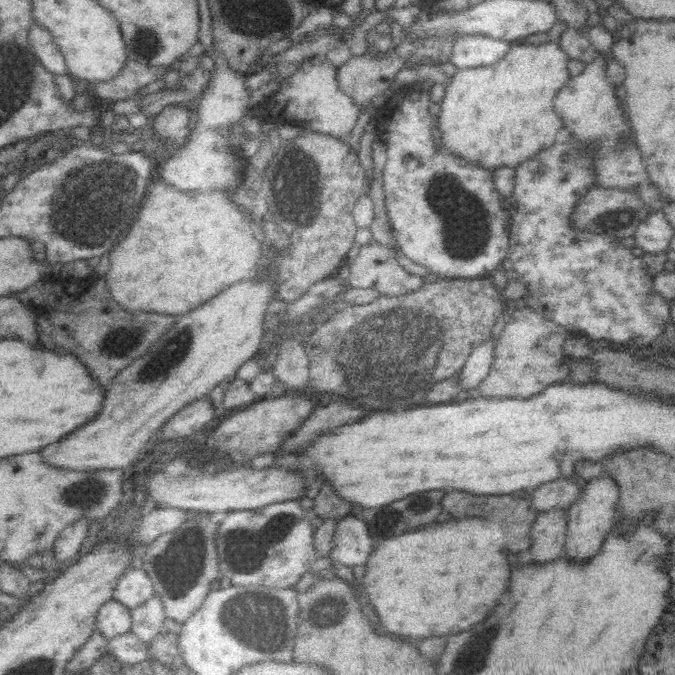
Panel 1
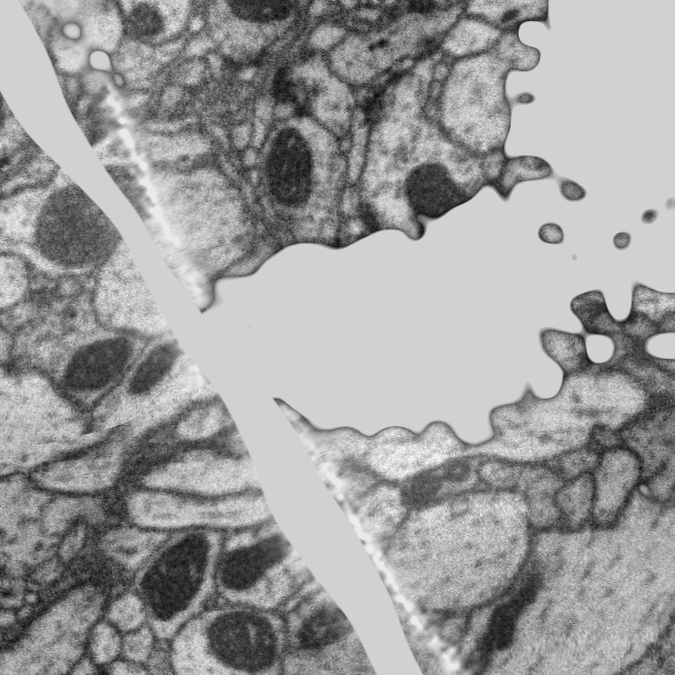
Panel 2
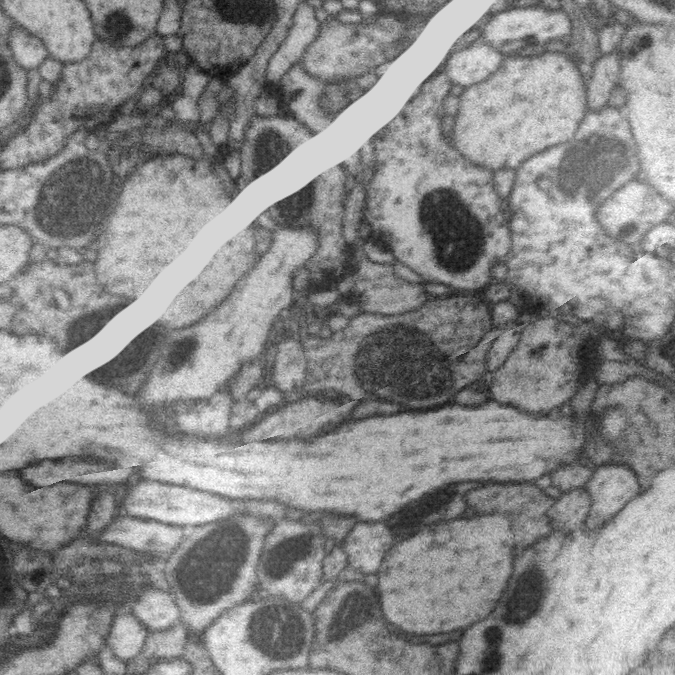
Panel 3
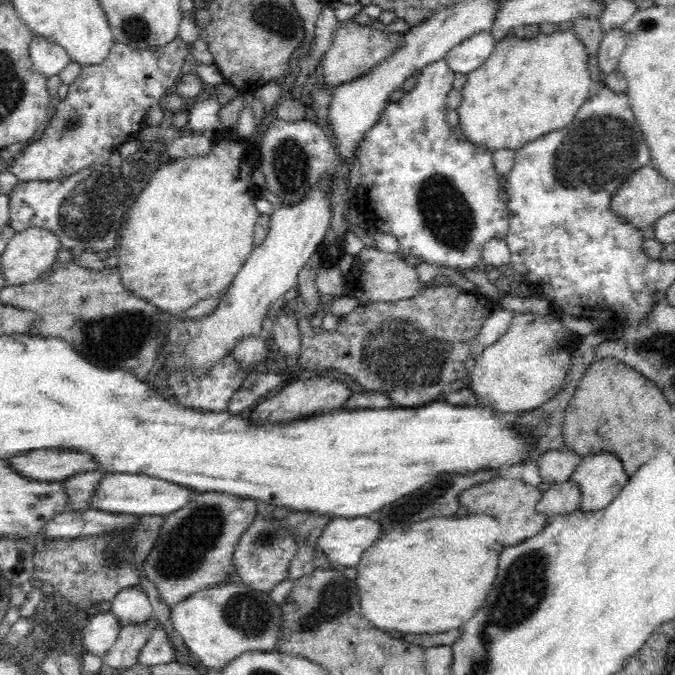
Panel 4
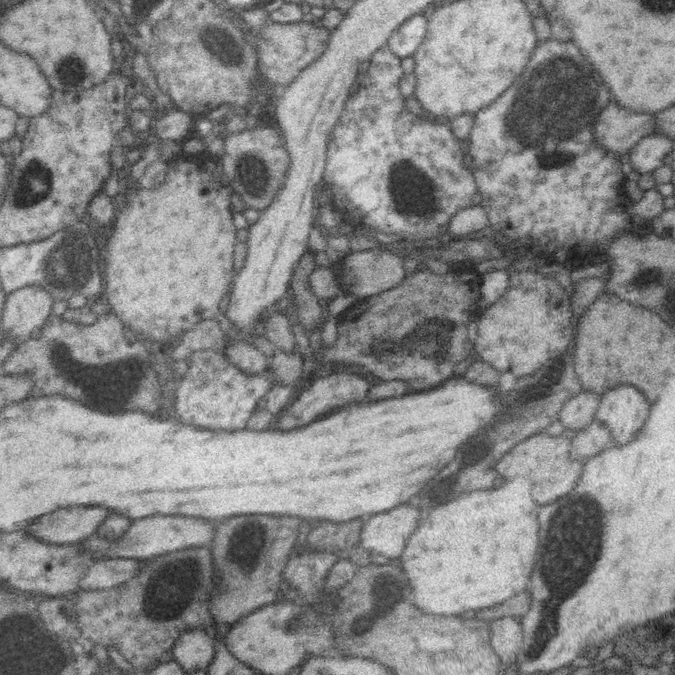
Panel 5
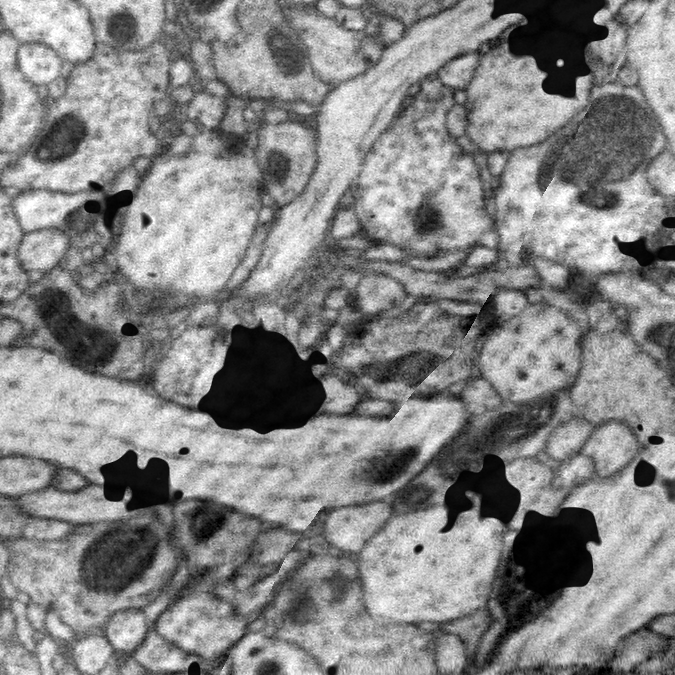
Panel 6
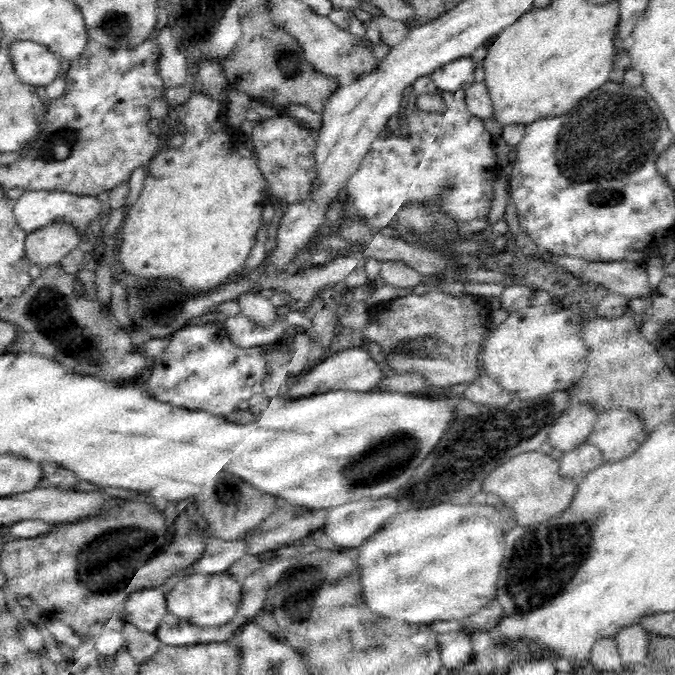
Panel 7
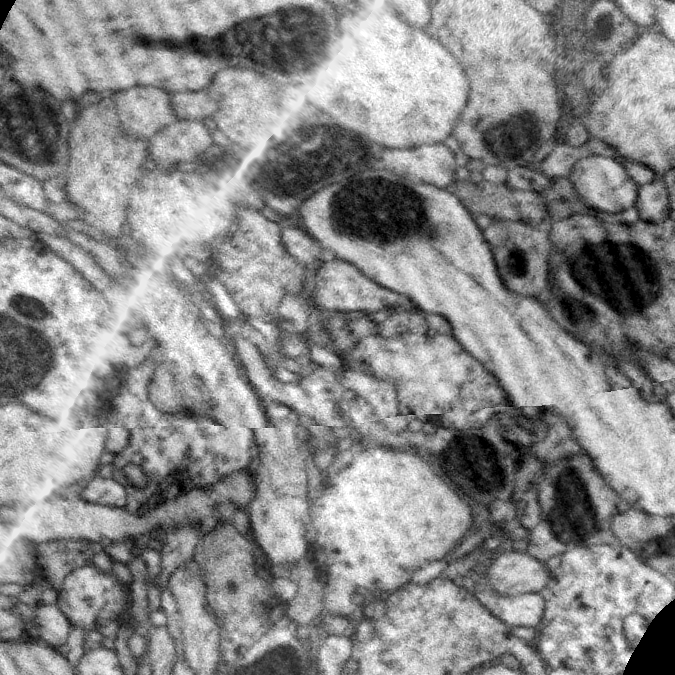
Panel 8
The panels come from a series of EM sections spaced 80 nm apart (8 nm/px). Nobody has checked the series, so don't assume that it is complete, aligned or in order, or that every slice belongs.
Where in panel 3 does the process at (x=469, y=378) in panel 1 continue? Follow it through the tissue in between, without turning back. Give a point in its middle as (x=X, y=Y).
(x=507, y=341)

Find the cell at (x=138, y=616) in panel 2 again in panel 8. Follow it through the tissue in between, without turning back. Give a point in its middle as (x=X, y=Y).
(x=652, y=203)

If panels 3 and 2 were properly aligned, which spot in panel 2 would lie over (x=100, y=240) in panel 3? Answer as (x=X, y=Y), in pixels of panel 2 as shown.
(x=103, y=267)

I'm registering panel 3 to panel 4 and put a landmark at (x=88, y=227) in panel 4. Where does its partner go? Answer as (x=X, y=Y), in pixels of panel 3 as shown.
(x=67, y=220)

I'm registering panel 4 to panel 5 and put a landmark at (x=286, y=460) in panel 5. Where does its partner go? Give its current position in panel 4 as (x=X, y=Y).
(x=262, y=447)

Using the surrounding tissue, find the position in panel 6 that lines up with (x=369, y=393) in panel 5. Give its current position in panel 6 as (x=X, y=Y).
(x=350, y=408)

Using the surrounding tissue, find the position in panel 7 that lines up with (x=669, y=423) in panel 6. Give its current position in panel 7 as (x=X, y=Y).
(x=671, y=420)

